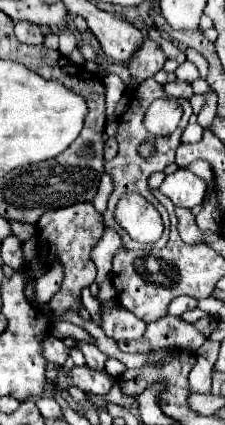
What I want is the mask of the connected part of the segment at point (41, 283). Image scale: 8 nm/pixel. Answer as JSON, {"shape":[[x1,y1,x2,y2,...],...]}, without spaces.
{"shape":[[56,262,56,264,48,270,48,274,46,274,44,278,38,278,38,280,36,280,36,300,38,300,38,304,50,302,50,298,60,290,60,284,62,284,62,278,64,278,62,272,64,272,64,270,62,270,60,262]]}

